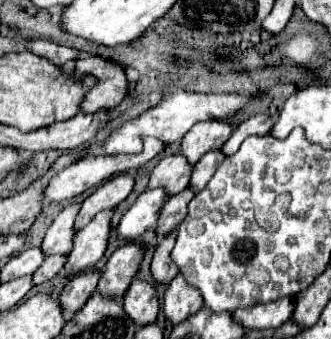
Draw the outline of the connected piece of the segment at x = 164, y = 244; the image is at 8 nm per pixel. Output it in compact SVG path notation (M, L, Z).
M176 230L170 232L156 246L156 252L154 252L154 258L152 258L152 276L154 276L154 280L158 284L170 284L176 278L176 274L178 274L176 266L170 260L170 252L174 248L174 240L176 240Z

